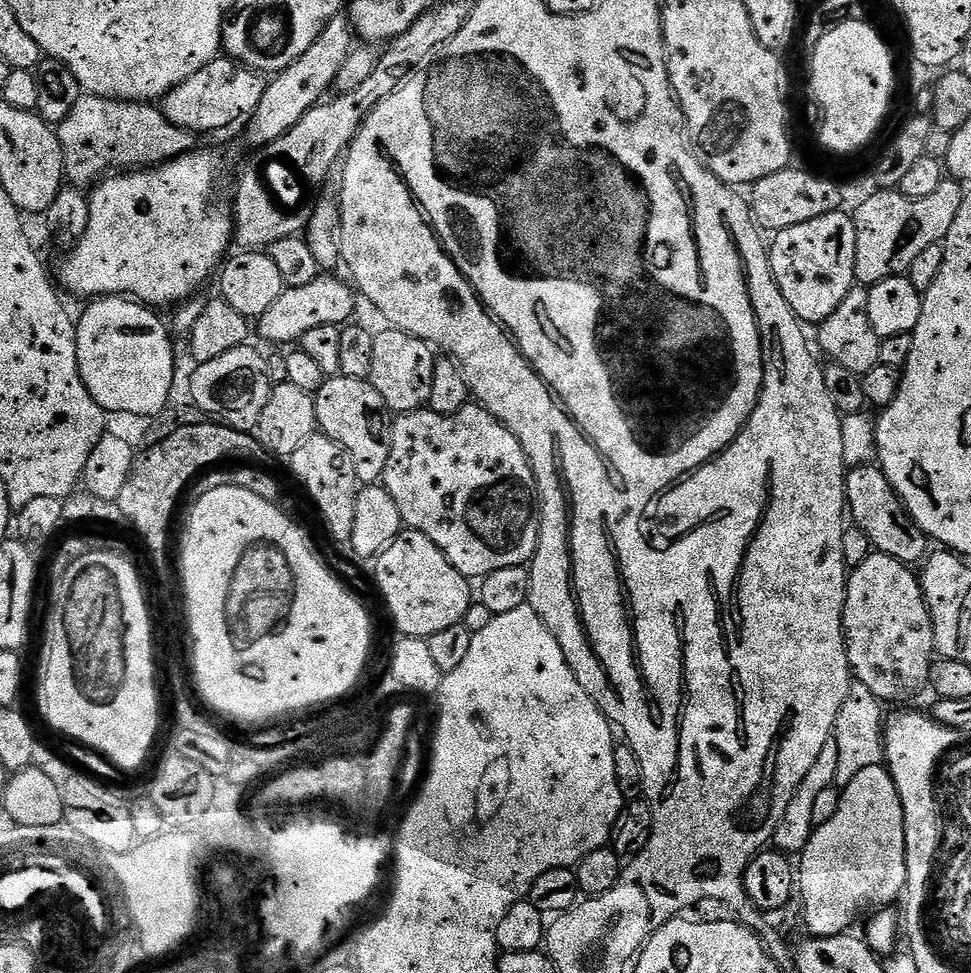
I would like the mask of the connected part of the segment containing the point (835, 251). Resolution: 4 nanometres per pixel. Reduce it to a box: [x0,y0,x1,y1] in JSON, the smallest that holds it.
[768,210,858,326]

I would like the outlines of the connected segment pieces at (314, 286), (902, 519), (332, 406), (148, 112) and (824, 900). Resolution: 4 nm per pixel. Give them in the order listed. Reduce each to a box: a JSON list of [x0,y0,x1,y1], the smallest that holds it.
[[258,274,358,345],[844,463,930,566],[315,376,394,486],[58,94,197,186],[798,764,908,937]]

